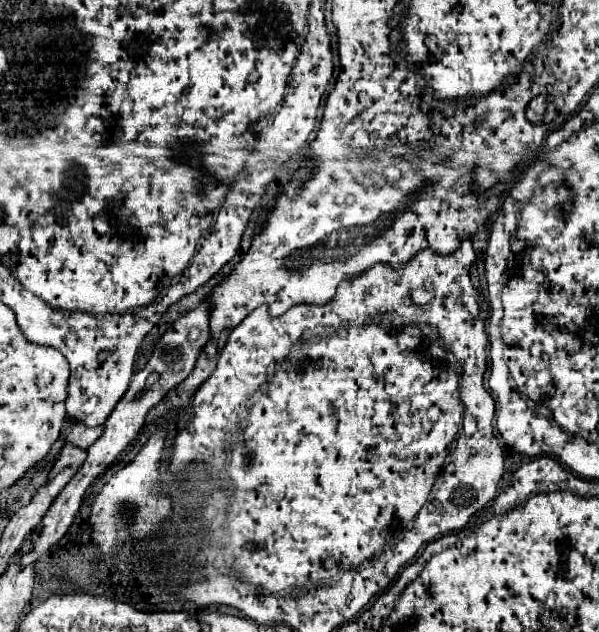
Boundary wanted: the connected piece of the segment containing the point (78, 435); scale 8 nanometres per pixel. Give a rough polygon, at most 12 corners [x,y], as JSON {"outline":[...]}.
{"outline":[[65,421],[67,443],[87,449],[103,427]]}

